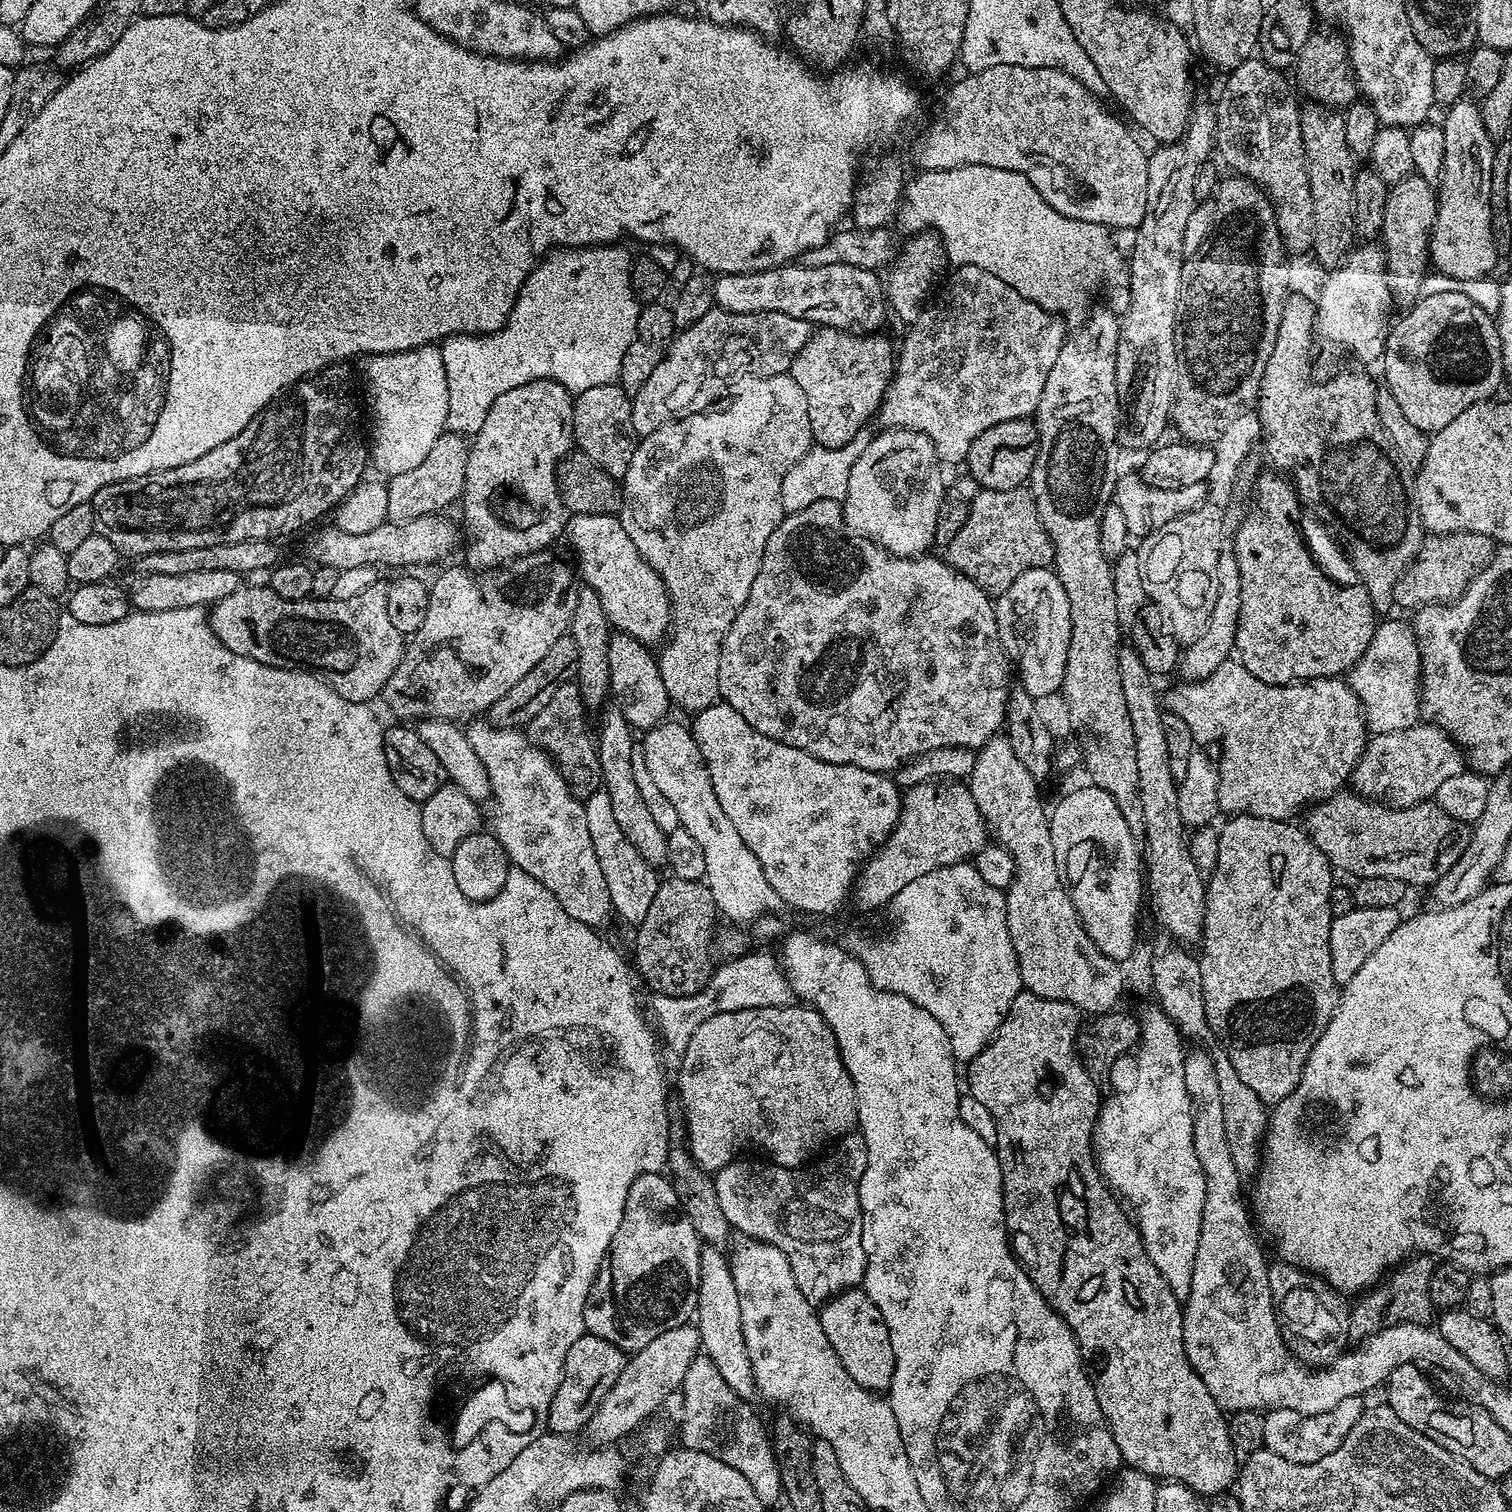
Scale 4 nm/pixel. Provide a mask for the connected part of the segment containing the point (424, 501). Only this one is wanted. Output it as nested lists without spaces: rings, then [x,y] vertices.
[[[445,430],[420,465],[414,466],[414,470],[406,470],[406,474],[391,477],[387,481],[388,520],[399,522],[440,514],[455,500],[457,503],[464,495],[469,447],[469,441],[461,433]]]

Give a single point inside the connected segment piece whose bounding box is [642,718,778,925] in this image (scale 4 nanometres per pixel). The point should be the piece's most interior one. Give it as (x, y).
(741, 893)

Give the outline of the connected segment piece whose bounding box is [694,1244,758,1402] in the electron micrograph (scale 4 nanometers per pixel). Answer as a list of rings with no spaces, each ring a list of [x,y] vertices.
[[[704,1244],[700,1250],[698,1302],[694,1323],[700,1332],[703,1355],[708,1356],[714,1366],[718,1366],[718,1374],[722,1374],[726,1386],[730,1386],[730,1390],[734,1390],[734,1394],[744,1400],[755,1401],[758,1393],[750,1366],[750,1354],[746,1354],[746,1338],[742,1335],[742,1309],[738,1302],[738,1289],[734,1286],[732,1266],[725,1253],[713,1244]]]

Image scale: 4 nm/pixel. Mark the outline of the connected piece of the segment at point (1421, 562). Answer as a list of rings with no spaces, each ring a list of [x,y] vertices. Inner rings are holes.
[[[1473,532],[1432,534],[1421,543],[1420,552],[1394,590],[1395,607],[1415,610],[1426,604],[1450,604],[1467,590],[1470,582],[1492,561],[1494,542]]]

